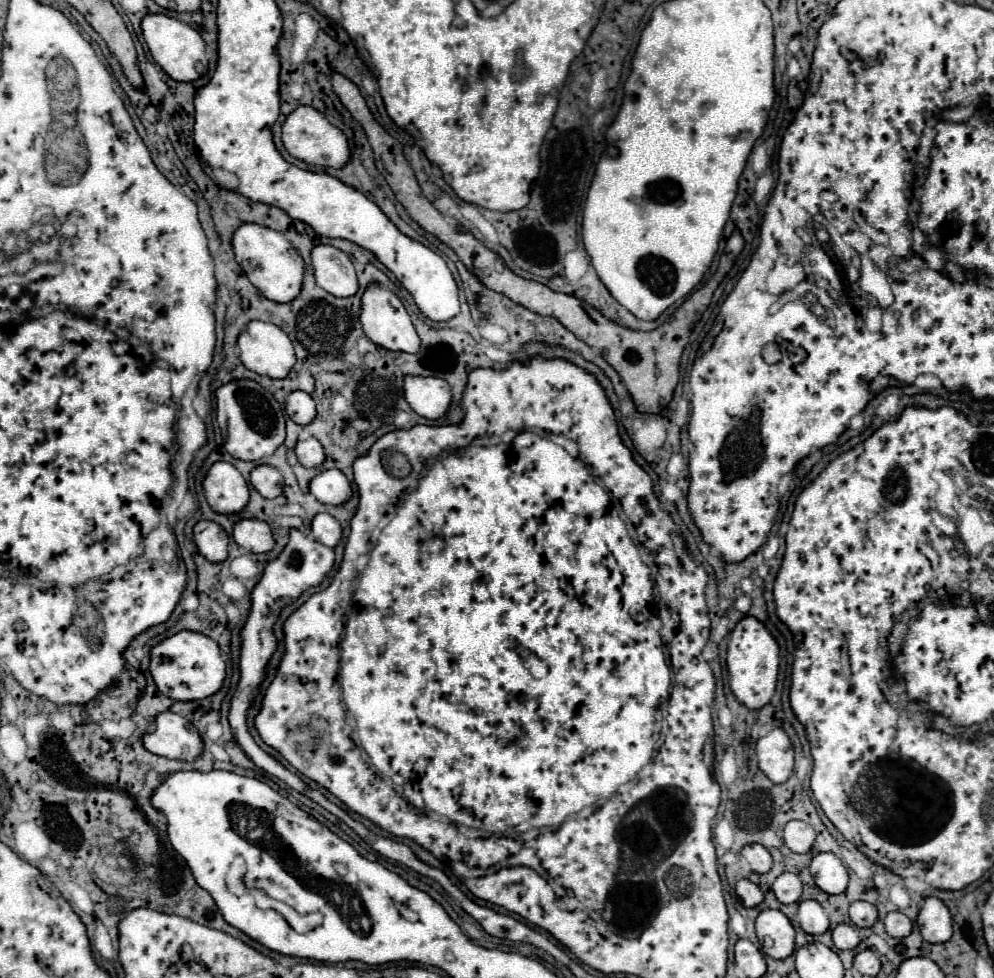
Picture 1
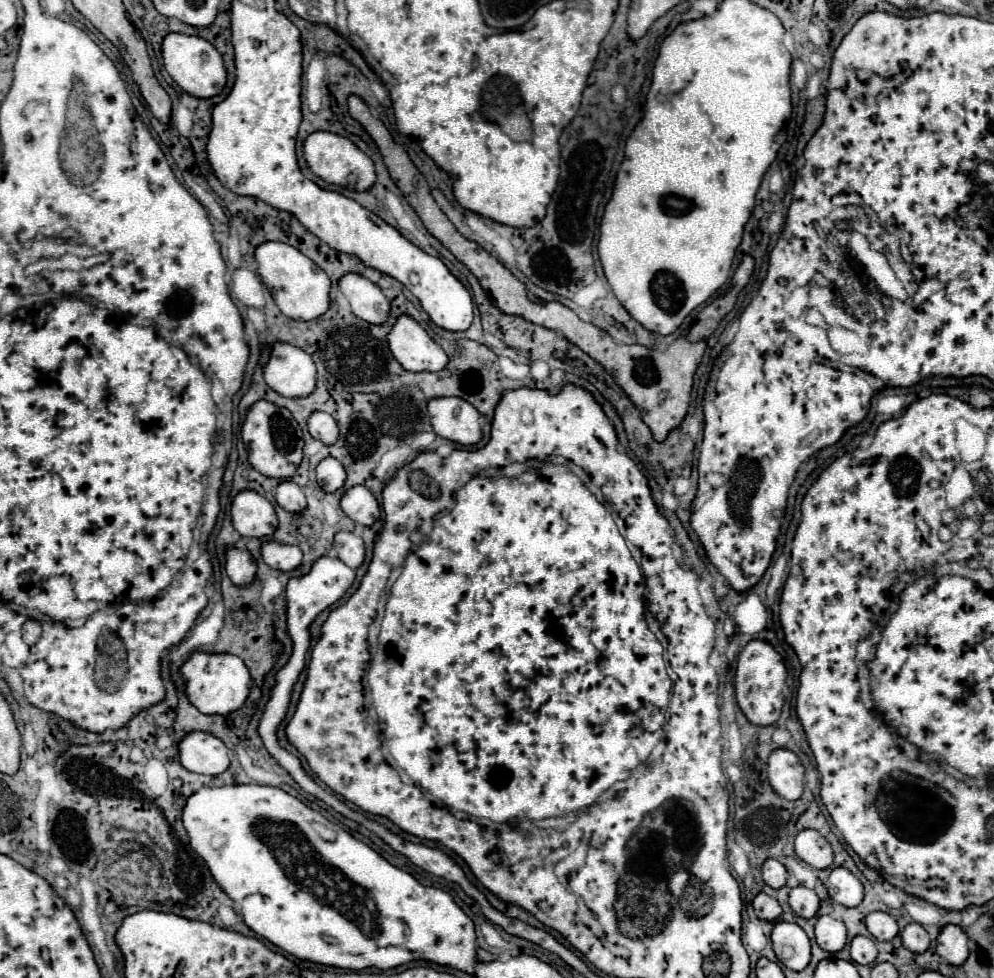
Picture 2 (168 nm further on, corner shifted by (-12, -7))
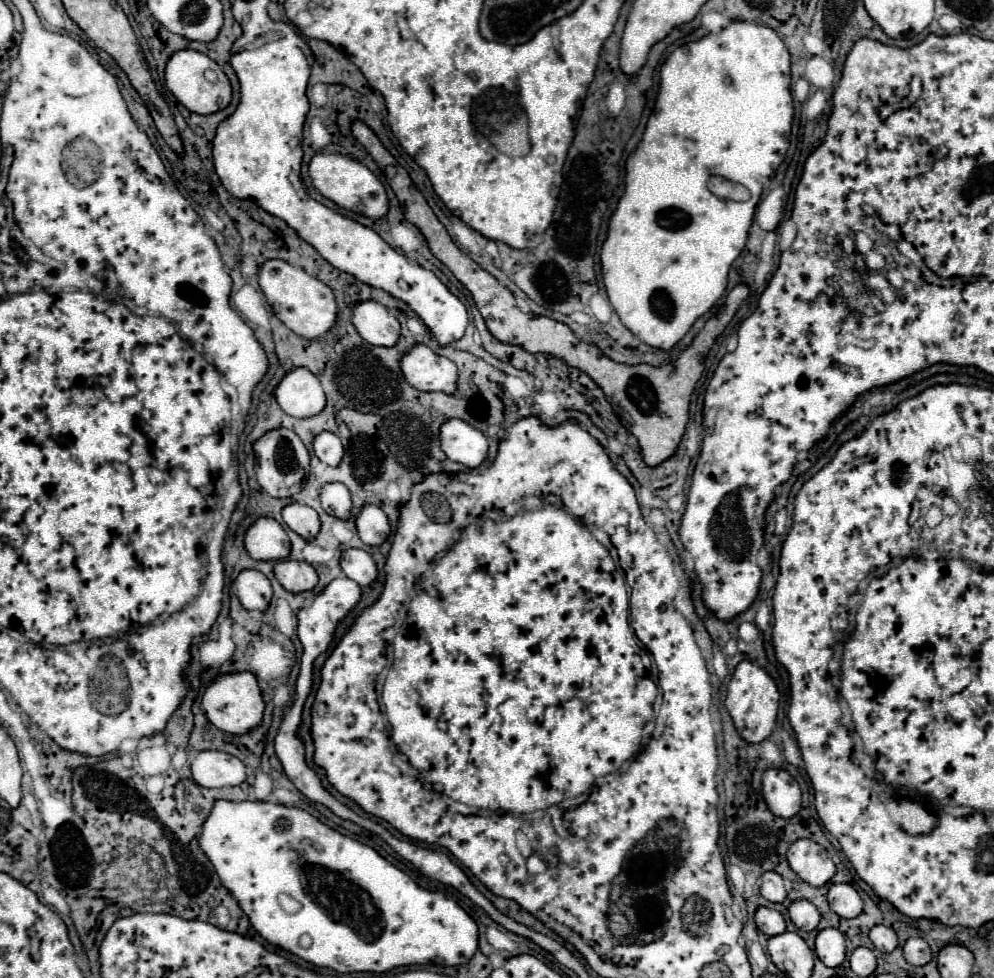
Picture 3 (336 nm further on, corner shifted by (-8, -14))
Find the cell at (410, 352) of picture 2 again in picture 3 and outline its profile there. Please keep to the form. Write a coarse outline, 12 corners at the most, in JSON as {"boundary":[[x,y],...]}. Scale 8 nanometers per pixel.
{"boundary":[[416,344],[400,362],[416,390],[454,394],[456,364]]}

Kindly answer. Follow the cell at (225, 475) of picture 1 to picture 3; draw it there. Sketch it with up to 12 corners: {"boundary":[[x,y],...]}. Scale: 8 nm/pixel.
{"boundary":[[258,518],[244,546],[254,560],[280,562],[290,556],[286,530]]}

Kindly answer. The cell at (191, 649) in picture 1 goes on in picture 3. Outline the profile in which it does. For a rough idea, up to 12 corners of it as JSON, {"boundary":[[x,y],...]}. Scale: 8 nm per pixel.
{"boundary":[[252,672],[224,674],[202,696],[218,730],[242,736],[262,724]]}

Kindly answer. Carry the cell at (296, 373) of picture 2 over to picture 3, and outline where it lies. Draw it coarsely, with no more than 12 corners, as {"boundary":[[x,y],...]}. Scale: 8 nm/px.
{"boundary":[[306,368],[276,388],[280,408],[312,418],[326,406],[322,384]]}

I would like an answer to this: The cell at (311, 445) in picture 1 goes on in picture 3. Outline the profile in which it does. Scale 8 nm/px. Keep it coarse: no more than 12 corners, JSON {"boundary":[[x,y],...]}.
{"boundary":[[326,484],[320,492],[322,508],[346,520],[352,498],[344,484]]}

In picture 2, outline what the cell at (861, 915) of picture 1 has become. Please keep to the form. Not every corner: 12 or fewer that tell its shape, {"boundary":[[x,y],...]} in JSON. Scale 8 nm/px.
{"boundary":[[884,911],[866,917],[868,931],[878,941],[898,935],[896,919]]}

